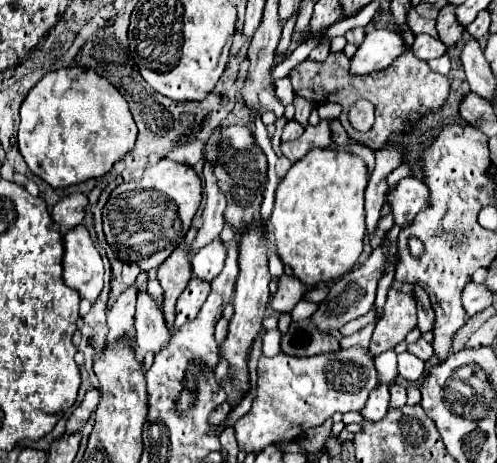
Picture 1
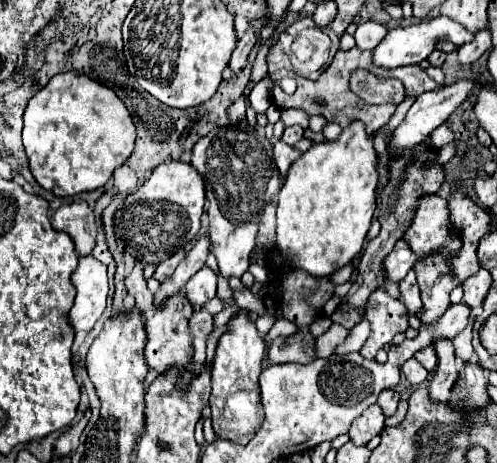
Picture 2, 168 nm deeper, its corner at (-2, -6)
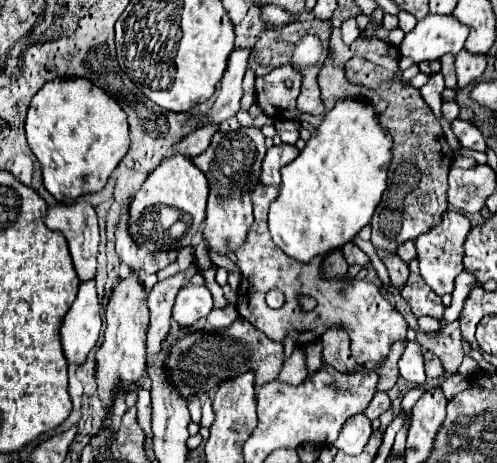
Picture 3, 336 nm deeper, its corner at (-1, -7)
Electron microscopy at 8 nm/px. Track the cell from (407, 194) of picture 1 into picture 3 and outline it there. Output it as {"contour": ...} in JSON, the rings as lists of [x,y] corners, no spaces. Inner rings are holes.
{"contour":[[[446,210],[442,214],[440,224],[436,224],[434,228],[430,228],[428,232],[420,234],[414,244],[416,244],[416,252],[418,252],[418,262],[420,262],[420,274],[426,280],[426,284],[438,294],[450,294],[454,290],[454,278],[464,270],[462,266],[462,258],[464,258],[464,240],[470,232],[470,220],[458,212],[458,210]]]}

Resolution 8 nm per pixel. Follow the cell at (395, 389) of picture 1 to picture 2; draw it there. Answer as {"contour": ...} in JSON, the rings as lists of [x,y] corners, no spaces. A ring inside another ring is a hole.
{"contour":[[[389,389],[389,391],[383,391],[381,395],[379,395],[379,399],[377,399],[377,405],[383,409],[383,415],[385,417],[391,417],[393,413],[395,413],[395,409],[397,409],[397,403],[399,403],[399,393],[397,391],[393,391],[393,389]]]}

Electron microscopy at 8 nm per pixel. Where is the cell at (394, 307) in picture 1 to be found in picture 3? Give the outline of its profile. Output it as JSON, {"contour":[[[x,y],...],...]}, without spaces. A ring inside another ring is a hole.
{"contour":[[[264,186],[254,188],[254,224],[250,228],[250,236],[246,238],[246,244],[242,246],[242,252],[238,252],[238,266],[242,270],[242,282],[238,290],[238,314],[250,324],[254,324],[258,330],[262,330],[270,340],[284,340],[286,336],[292,336],[296,344],[306,344],[330,328],[330,324],[342,324],[352,340],[352,358],[356,364],[364,366],[366,362],[380,362],[392,342],[406,338],[406,322],[402,314],[380,294],[378,286],[368,280],[354,280],[352,286],[344,292],[344,280],[322,280],[318,266],[322,260],[314,260],[314,264],[298,264],[298,260],[286,256],[278,246],[272,244],[270,230],[268,230],[268,206],[278,196],[278,188]],[[278,288],[284,292],[286,302],[282,308],[268,308],[264,296],[268,290]],[[300,296],[314,296],[316,308],[310,312],[304,312],[300,308],[298,298]]]}

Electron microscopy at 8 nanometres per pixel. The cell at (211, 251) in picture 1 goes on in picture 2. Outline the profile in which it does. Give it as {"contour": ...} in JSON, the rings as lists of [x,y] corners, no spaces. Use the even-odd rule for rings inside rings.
{"contour":[[[203,267],[199,273],[195,273],[185,285],[185,297],[195,309],[201,309],[207,301],[211,301],[215,297],[215,291],[217,275],[209,267]]]}

